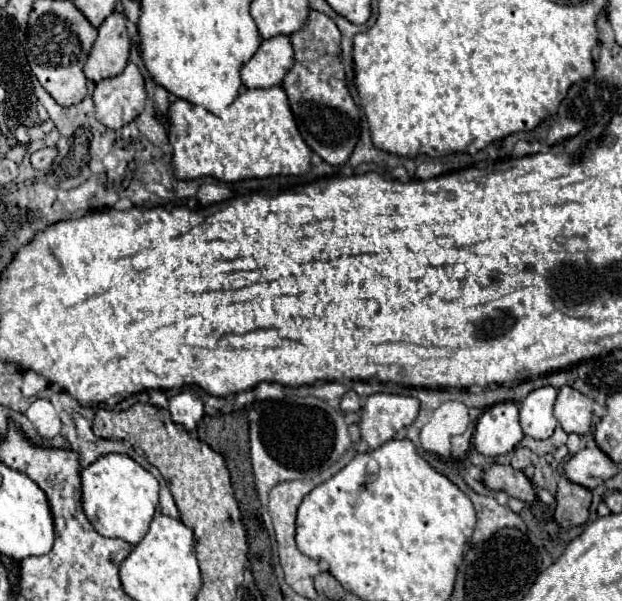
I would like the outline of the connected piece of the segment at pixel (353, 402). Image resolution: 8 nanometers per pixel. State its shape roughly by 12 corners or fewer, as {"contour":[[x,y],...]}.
{"contour":[[354,391],[342,397],[340,409],[360,411],[360,397]]}

